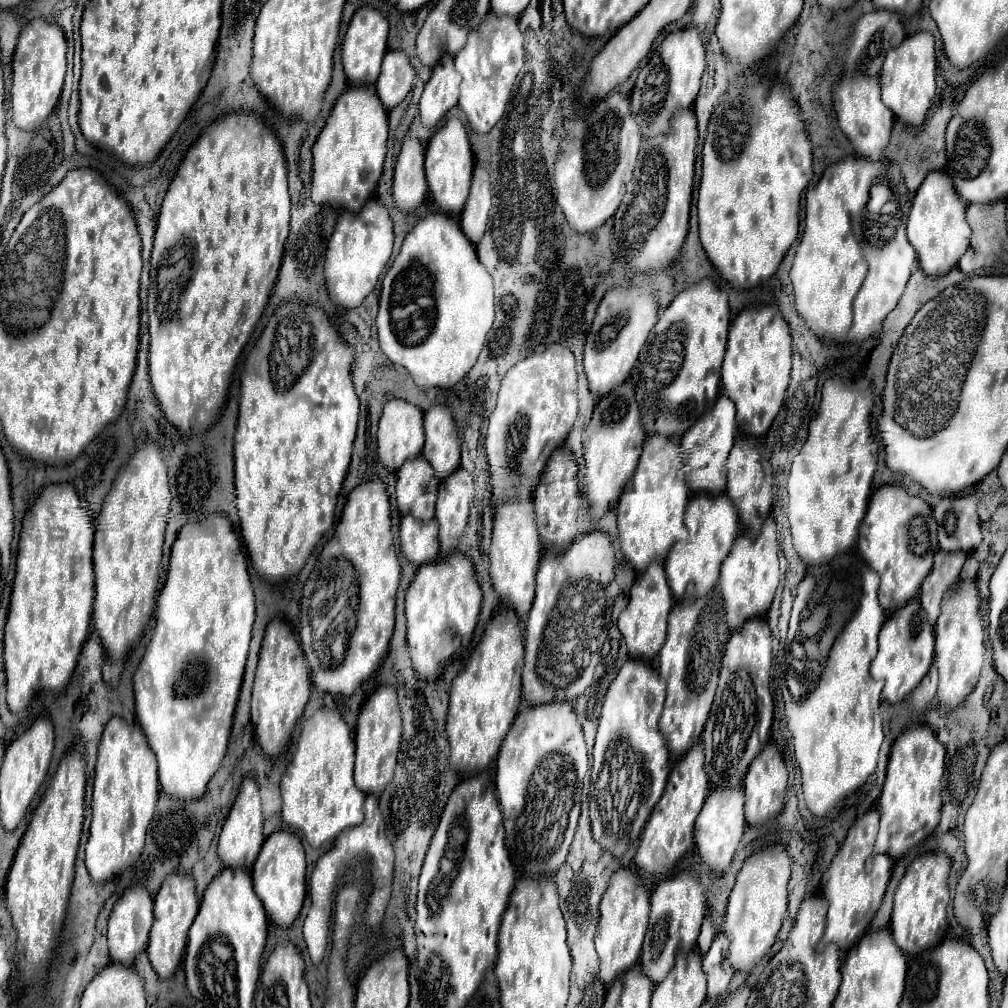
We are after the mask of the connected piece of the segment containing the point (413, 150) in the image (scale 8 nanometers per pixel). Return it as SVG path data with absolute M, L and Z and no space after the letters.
M407 134L401 144L401 152L393 172L393 198L403 212L413 212L427 194L427 182L423 172L425 146L415 136Z

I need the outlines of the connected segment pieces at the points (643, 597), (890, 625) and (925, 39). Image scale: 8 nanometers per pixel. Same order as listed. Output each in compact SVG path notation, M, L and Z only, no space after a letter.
M653 560L645 572L641 572L631 586L629 592L629 604L619 616L619 632L625 638L627 650L631 656L637 656L641 660L653 660L659 654L659 648L663 646L665 632L667 632L667 616L673 608L673 596L665 578L665 568L661 560Z
M917 598L909 600L903 608L893 612L887 622L883 624L879 632L879 652L871 664L871 676L875 680L883 680L883 700L895 704L901 702L917 684L919 680L927 674L927 668L933 662L933 646L935 646L935 636L933 636L933 626L927 620L927 614L923 612L921 604Z
M917 32L907 36L899 46L891 48L885 56L883 68L881 68L881 94L883 102L891 112L913 126L919 126L925 120L925 114L933 102L935 96L935 42L929 32Z

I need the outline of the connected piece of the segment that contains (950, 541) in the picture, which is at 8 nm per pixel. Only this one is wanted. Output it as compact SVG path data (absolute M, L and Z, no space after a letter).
M943 496L933 508L933 518L939 524L941 550L973 552L983 540L975 496Z

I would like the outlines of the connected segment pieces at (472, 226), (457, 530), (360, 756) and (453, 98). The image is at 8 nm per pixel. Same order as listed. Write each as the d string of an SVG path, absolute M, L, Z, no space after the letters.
M475 164L469 198L461 212L461 230L473 244L477 244L479 238L485 234L489 208L491 208L489 172L481 164Z
M457 468L439 484L437 512L441 556L447 556L457 548L457 542L467 526L467 516L473 500L473 480L463 468Z
M379 686L361 706L357 716L357 730L355 730L355 784L365 794L379 796L383 788L391 782L393 770L397 764L399 744L401 744L401 708L397 700L397 692L391 686Z
M443 54L441 60L433 66L431 78L425 84L419 102L421 122L427 128L439 124L439 120L447 114L449 108L457 106L459 98L459 74L453 68L453 58Z

